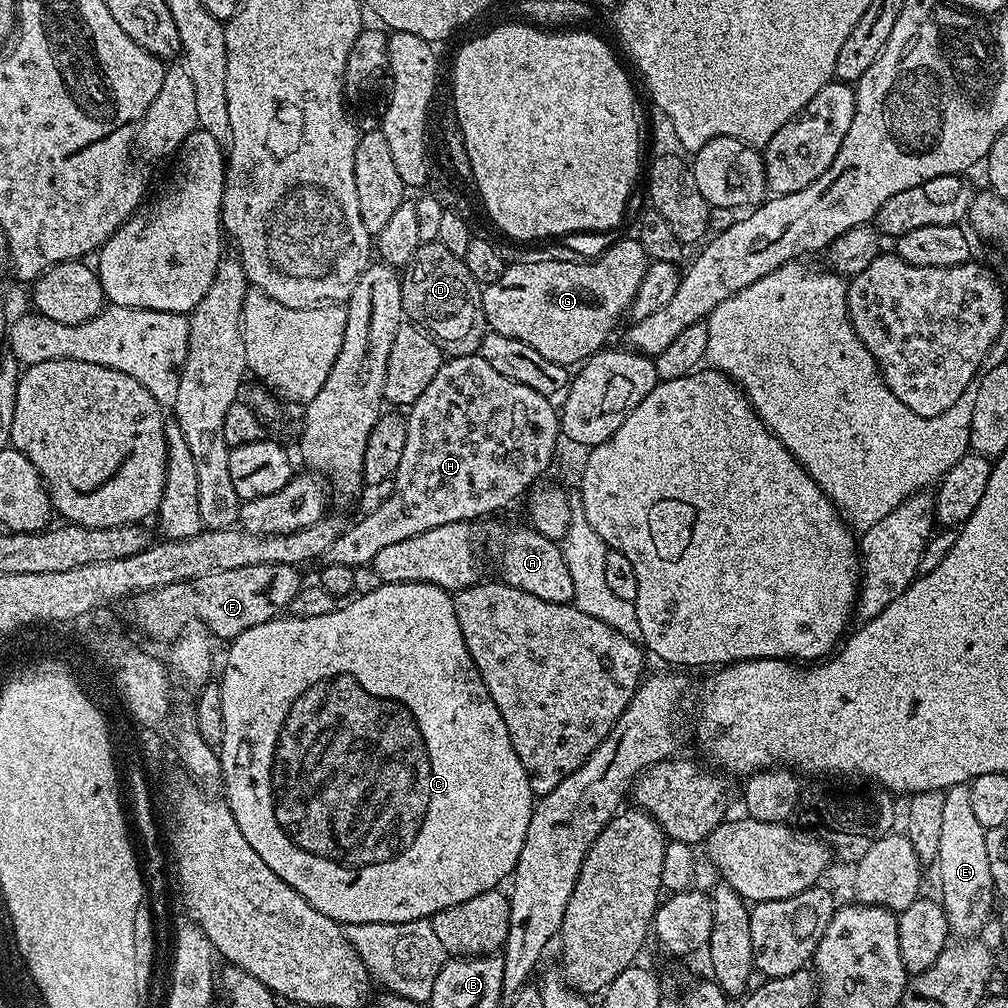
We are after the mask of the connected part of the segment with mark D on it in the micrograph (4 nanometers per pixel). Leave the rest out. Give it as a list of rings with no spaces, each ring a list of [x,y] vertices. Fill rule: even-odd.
[[[421,242],[403,269],[400,289],[405,317],[424,329],[441,353],[449,357],[479,353],[484,333],[489,331],[482,306],[484,293],[461,257],[450,254],[438,242]]]

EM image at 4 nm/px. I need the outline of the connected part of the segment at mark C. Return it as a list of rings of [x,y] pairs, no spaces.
[[[384,583],[374,594],[356,596],[349,599],[345,606],[338,606],[330,614],[321,614],[319,618],[302,618],[301,616],[281,615],[270,622],[262,622],[258,626],[250,626],[242,634],[238,634],[235,640],[227,645],[228,661],[224,664],[224,673],[218,677],[220,693],[222,694],[222,719],[223,733],[222,742],[218,746],[221,762],[221,774],[223,776],[222,793],[230,814],[234,814],[234,822],[238,822],[238,830],[258,850],[262,862],[282,878],[314,910],[326,914],[326,918],[335,920],[337,924],[361,924],[362,922],[414,922],[415,920],[427,920],[434,914],[446,910],[450,906],[458,906],[458,902],[466,902],[474,898],[474,894],[482,894],[486,890],[503,885],[516,870],[516,863],[522,850],[522,842],[526,838],[526,826],[530,826],[534,793],[530,782],[526,778],[526,770],[522,762],[518,762],[518,754],[514,754],[514,746],[510,742],[510,734],[506,730],[506,722],[502,722],[502,714],[498,714],[498,706],[494,706],[494,698],[486,690],[486,682],[478,674],[474,662],[470,658],[470,650],[466,650],[466,642],[462,638],[462,630],[458,627],[458,614],[454,614],[454,602],[448,589],[439,588],[433,584],[386,584]]]

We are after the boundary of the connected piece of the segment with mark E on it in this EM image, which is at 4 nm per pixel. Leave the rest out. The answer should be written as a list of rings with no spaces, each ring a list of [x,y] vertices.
[[[955,784],[953,788],[944,792],[944,797],[946,802],[942,813],[940,846],[938,846],[938,858],[934,865],[934,871],[940,875],[938,899],[944,905],[949,933],[956,938],[976,938],[981,935],[980,931],[987,926],[988,915],[992,916],[994,912],[994,909],[992,910],[994,889],[990,874],[990,854],[986,854],[986,830],[974,814],[968,784]]]

